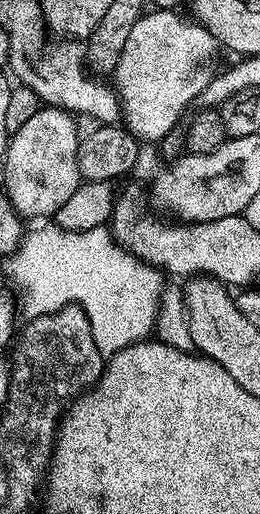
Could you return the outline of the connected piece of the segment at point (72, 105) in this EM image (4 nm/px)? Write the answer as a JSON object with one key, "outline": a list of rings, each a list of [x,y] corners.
{"outline":[[[64,39],[61,42],[61,45],[46,50],[40,57],[44,64],[44,90],[41,88],[38,93],[41,102],[48,107],[66,109],[73,115],[81,113],[84,117],[93,117],[96,123],[115,122],[121,116],[120,98],[109,86],[107,89],[100,82],[103,80],[86,72],[85,42],[80,39]]]}

